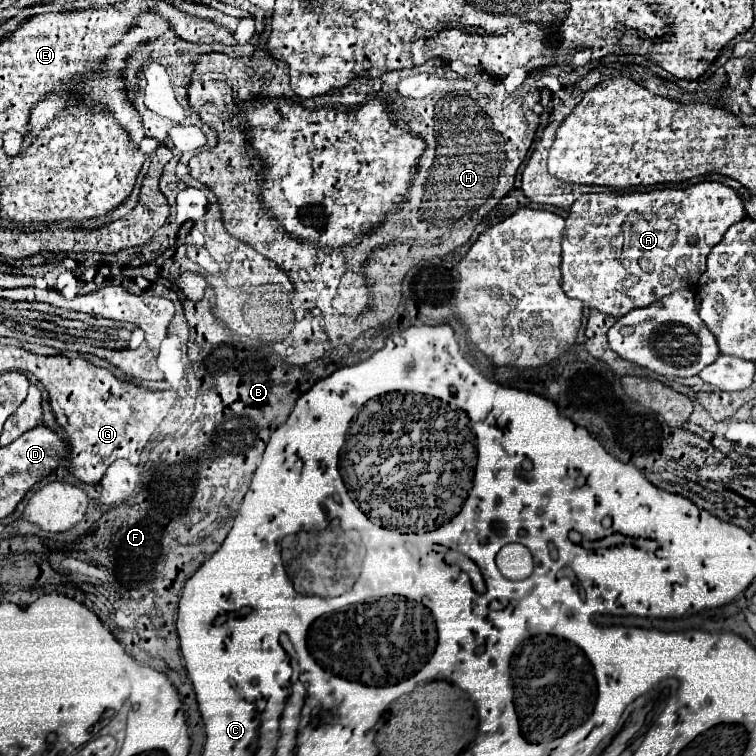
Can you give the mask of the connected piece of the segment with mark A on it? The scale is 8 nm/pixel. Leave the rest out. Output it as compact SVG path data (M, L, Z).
M701 181L689 189L655 189L633 193L595 193L577 199L565 219L563 237L563 291L603 315L623 317L633 309L647 307L679 289L693 289L705 271L705 261L725 231L745 219L745 209L737 193L715 181Z

